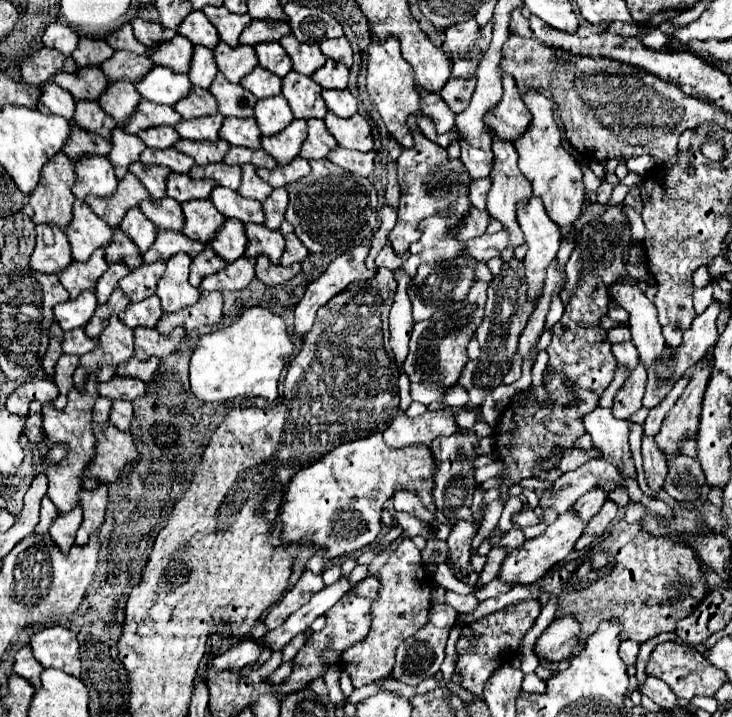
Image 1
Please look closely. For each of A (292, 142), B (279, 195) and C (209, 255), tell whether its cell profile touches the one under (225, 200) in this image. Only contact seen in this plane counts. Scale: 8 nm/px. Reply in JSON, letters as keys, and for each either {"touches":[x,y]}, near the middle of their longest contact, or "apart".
{"A":"apart","B":{"touches":[264,213]},"C":"apart"}

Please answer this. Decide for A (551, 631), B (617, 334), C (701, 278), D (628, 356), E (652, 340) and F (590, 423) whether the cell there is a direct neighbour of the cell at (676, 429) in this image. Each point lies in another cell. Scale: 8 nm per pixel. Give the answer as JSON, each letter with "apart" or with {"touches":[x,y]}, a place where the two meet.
{"A":"apart","B":"apart","C":"apart","D":"apart","E":"apart","F":"apart"}

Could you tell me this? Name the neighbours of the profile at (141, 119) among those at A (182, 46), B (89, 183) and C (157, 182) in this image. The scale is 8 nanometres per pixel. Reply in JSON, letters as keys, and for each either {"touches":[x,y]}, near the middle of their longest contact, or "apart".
{"A":"apart","B":"apart","C":"apart"}

